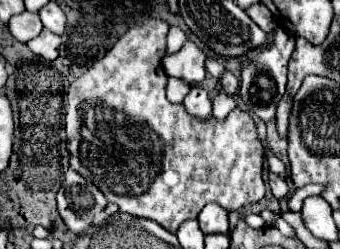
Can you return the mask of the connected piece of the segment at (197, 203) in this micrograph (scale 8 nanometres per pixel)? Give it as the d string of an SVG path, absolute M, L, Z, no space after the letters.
M146 21L140 27L128 29L104 57L90 63L86 73L70 85L64 121L70 167L84 179L88 177L110 203L118 205L120 213L152 219L170 233L176 233L180 223L196 219L206 203L236 211L260 201L266 195L266 183L262 179L262 141L250 113L236 107L224 121L214 117L200 121L182 105L174 105L166 99L168 77L160 65L166 51L166 33L168 23L164 21Z

